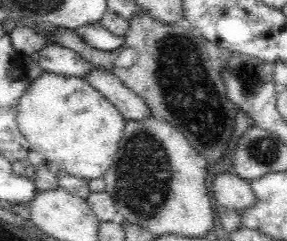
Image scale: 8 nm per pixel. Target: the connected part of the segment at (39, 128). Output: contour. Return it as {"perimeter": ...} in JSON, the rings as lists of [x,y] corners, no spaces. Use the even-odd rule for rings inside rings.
{"perimeter":[[[46,72],[24,92],[16,112],[18,128],[36,152],[58,164],[68,174],[90,182],[112,166],[120,146],[126,118],[88,80]]]}

